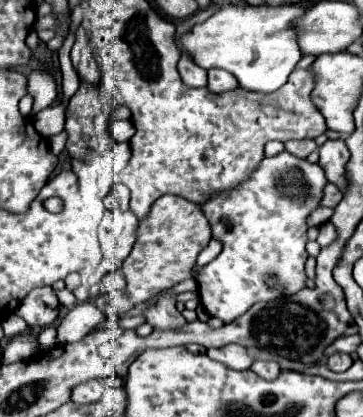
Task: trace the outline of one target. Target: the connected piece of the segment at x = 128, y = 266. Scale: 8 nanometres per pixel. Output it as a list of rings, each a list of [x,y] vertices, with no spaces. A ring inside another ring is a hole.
[[[162,196],[158,198],[148,216],[144,216],[136,230],[136,242],[132,252],[122,262],[122,276],[126,278],[126,290],[104,294],[96,298],[96,306],[104,310],[104,316],[122,316],[130,312],[136,304],[150,300],[162,290],[172,288],[174,284],[194,278],[192,268],[196,266],[196,256],[210,242],[212,230],[202,210],[194,202],[180,196]]]

